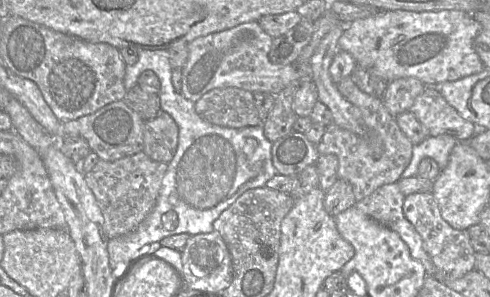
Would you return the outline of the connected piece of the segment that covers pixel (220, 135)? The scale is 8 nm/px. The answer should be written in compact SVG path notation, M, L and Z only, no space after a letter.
M138 50L138 61L126 67L124 86L127 91L138 85L139 76L145 71L153 71L160 81L159 98L161 111L169 114L176 122L179 134L178 145L173 159L168 163L167 172L162 180L157 203L151 213L132 232L109 239L107 251L111 270L128 257L134 258L144 245L159 242L163 238L187 233L190 236L214 231L213 223L233 204L239 196L249 189L264 187L277 171L272 162L272 145L263 131L263 126L229 128L214 125L202 119L195 111L195 103L176 91L172 84L172 72L168 50Z

